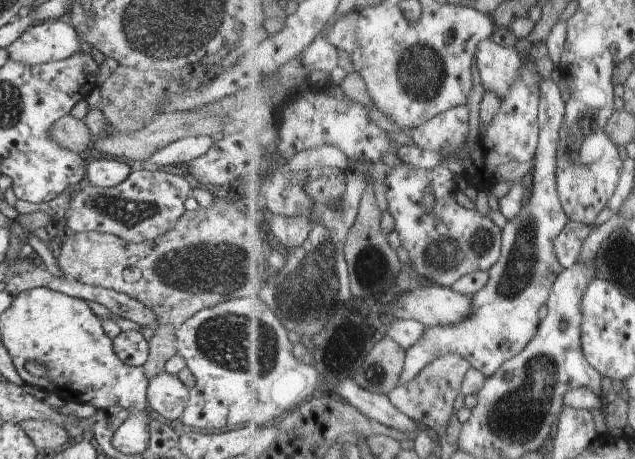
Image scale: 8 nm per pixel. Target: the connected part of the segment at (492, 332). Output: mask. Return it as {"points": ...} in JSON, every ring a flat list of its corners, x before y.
{"points":[[551,78,543,79,541,87,541,146,533,174,532,195,522,212,508,220,504,228,502,258,490,270,489,285,475,296,479,311,464,324,429,328,425,338,409,350,400,386,410,384,437,358,451,352,467,356,474,367,489,377,494,376,502,365,524,352,539,333,543,323,540,312,550,302,554,285,567,269,558,254,557,240,572,221,559,187,561,132,566,122,568,102,562,96,560,84]]}

